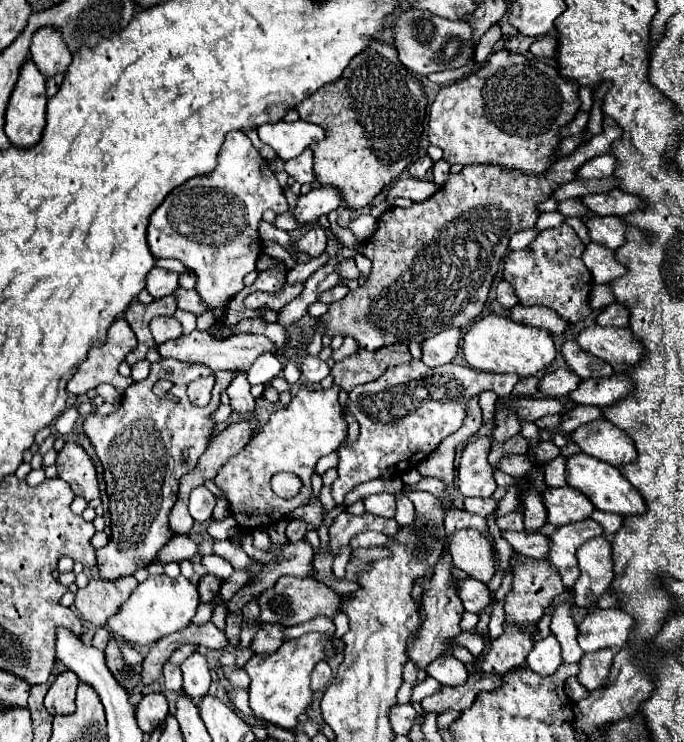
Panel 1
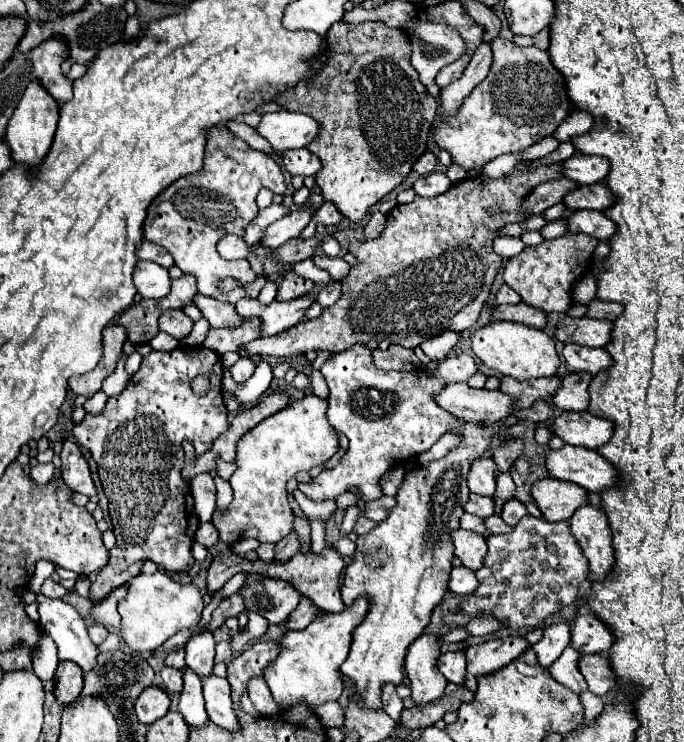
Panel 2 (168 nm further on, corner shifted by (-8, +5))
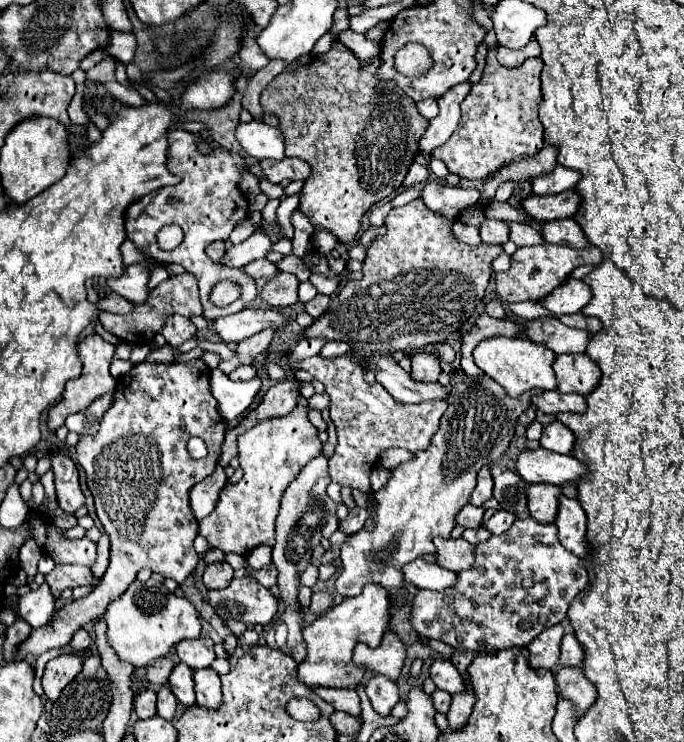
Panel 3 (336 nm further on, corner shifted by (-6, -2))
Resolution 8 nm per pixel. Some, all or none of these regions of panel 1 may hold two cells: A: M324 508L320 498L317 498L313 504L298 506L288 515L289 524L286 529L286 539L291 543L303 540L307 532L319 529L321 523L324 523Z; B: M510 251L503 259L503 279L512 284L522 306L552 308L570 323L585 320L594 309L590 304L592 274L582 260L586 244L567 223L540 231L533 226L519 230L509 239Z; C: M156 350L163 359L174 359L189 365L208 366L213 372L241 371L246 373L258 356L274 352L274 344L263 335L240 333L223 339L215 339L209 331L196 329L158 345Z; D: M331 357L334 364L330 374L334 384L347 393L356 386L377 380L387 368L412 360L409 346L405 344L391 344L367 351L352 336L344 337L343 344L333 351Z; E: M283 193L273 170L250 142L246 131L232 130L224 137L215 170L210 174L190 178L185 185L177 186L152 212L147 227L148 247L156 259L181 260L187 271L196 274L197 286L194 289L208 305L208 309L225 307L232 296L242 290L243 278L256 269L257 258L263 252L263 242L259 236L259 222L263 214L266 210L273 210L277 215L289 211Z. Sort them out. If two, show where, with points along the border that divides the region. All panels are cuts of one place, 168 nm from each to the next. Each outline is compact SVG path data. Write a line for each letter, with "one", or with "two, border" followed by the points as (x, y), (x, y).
A: two, border (290, 519), (300, 517), (315, 529)
B: two, border (540, 231), (523, 248), (510, 251)
C: one
D: two, border (359, 346), (351, 355), (347, 355), (334, 362)
E: one

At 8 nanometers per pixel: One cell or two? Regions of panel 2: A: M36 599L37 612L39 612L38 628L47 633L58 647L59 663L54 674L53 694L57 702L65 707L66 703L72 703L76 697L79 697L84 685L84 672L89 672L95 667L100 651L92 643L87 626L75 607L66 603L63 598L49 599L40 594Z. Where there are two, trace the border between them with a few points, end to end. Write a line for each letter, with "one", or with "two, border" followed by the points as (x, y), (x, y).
A: two, border (59, 661), (68, 659), (84, 671)

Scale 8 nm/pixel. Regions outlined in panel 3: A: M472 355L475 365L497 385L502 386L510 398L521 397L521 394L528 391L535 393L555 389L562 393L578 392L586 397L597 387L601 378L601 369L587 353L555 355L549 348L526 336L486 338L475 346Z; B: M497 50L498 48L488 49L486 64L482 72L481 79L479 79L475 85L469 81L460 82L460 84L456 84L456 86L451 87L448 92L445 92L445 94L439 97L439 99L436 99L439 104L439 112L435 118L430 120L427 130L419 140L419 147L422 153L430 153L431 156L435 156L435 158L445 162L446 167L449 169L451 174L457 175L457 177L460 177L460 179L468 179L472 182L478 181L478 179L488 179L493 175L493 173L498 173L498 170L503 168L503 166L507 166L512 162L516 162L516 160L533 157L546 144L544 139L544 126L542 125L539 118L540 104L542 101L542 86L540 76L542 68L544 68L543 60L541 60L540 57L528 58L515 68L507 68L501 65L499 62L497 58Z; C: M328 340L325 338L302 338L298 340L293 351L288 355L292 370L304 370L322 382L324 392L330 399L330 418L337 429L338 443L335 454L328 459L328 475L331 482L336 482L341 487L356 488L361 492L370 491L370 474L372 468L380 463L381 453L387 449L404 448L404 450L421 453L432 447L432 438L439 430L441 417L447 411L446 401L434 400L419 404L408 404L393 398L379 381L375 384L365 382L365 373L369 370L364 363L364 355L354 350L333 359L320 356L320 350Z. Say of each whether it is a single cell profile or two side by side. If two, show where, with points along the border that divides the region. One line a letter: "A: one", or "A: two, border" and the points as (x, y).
A: two, border (556, 355), (553, 358), (552, 370), (558, 388)
B: two, border (474, 85), (459, 106), (460, 117), (451, 136), (430, 153)
C: two, border (319, 355), (313, 355), (291, 363)

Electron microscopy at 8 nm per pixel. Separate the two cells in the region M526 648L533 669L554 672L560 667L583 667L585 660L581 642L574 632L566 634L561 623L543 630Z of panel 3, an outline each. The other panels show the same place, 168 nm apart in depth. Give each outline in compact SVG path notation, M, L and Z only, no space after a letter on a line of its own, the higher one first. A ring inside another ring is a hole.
M560 623L543 630L536 638L533 638L526 647L529 652L529 665L533 669L544 669L550 672L560 669L559 657L564 634L566 633Z
M574 632L564 634L561 642L560 667L583 667L585 649Z

